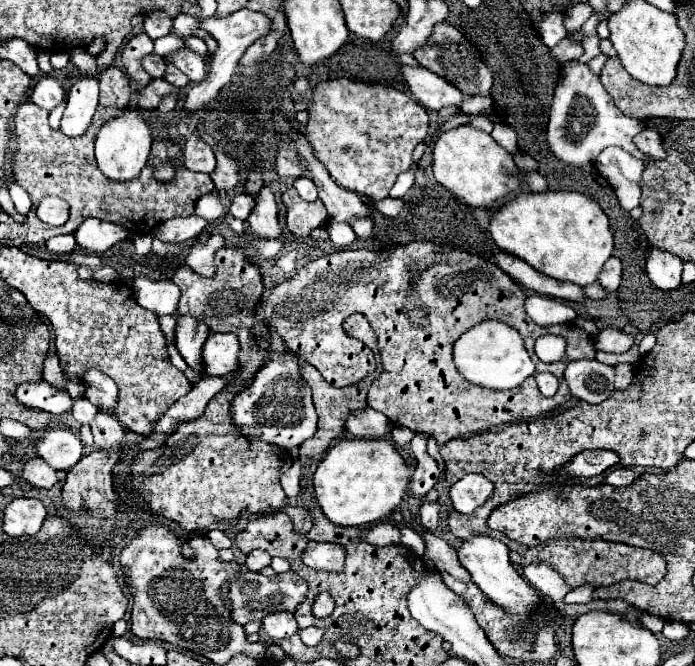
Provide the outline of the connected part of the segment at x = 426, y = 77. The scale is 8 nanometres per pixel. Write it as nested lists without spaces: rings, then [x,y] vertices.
[[[402,67],[404,79],[416,97],[430,111],[440,111],[444,107],[458,107],[462,103],[462,93],[446,79],[424,67]]]

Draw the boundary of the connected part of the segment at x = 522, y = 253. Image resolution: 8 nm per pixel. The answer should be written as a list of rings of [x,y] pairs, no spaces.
[[[576,191],[524,193],[518,199],[504,205],[492,217],[490,235],[504,253],[510,253],[526,261],[530,267],[552,279],[570,281],[580,287],[598,281],[608,291],[616,291],[620,285],[622,263],[618,257],[610,257],[614,241],[608,227],[608,217],[596,201],[592,201],[582,193]]]

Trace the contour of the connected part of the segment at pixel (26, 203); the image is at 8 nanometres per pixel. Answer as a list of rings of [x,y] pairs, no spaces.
[[[12,183],[12,185],[8,187],[8,191],[10,191],[10,197],[12,197],[12,201],[14,201],[16,211],[22,213],[22,215],[26,215],[26,213],[30,211],[30,207],[32,207],[32,201],[30,201],[28,193],[26,193],[18,183]]]

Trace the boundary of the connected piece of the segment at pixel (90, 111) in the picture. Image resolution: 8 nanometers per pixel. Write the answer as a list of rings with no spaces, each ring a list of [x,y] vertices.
[[[82,77],[70,88],[60,130],[68,137],[80,137],[88,131],[98,109],[98,79]]]

